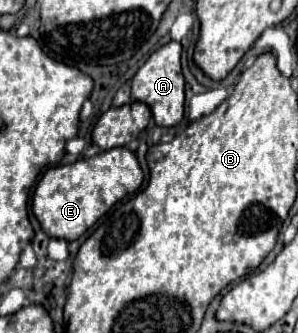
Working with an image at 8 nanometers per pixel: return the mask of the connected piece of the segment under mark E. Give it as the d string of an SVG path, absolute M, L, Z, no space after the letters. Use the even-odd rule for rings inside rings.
M126 147L102 151L90 159L48 169L32 195L32 213L48 237L74 241L88 231L114 203L132 195L144 181L136 155Z

